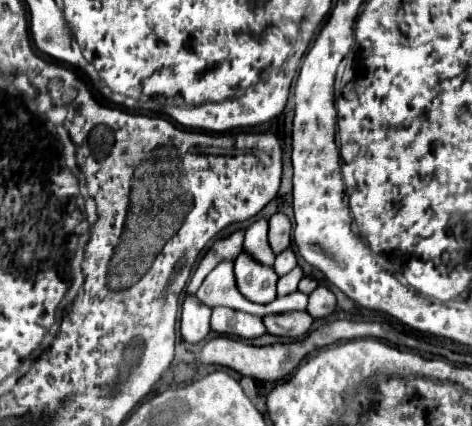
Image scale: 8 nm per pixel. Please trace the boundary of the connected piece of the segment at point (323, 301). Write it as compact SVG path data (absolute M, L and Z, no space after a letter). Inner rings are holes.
M319 286L311 296L309 296L309 306L307 306L307 312L315 318L315 320L323 320L327 318L329 314L333 314L335 310L335 294L325 288L325 286Z

